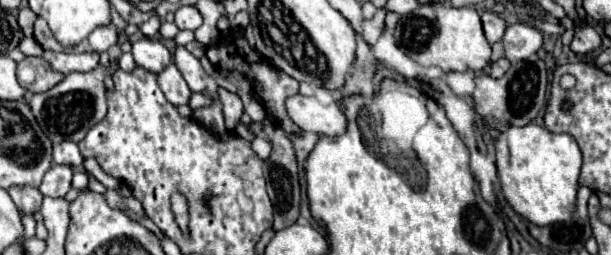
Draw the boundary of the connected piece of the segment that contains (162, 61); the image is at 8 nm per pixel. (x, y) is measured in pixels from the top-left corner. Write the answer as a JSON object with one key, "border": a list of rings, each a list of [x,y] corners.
{"border":[[[142,38],[142,40],[134,42],[132,54],[140,68],[154,72],[154,74],[162,72],[172,62],[172,54],[168,52],[168,48],[156,40],[150,40],[150,38]]]}

